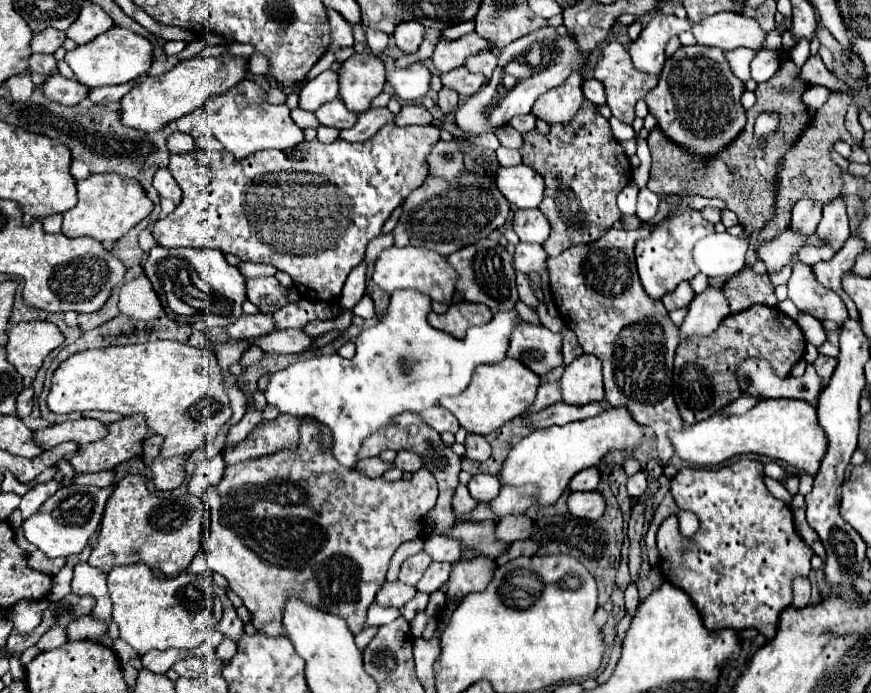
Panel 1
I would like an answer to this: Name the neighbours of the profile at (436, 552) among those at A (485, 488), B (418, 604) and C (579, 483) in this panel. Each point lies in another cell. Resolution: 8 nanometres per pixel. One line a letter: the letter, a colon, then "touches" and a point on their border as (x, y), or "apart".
A: apart
B: apart
C: apart

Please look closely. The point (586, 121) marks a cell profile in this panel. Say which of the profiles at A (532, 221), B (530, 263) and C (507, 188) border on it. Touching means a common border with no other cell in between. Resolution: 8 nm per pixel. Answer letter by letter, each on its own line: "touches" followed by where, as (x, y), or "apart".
A: touches (548, 221)
B: touches (544, 250)
C: touches (541, 176)

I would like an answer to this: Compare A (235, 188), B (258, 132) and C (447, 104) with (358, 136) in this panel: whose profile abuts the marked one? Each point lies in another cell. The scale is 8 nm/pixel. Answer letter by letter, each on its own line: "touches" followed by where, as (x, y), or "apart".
A: touches (368, 138)
B: apart
C: apart

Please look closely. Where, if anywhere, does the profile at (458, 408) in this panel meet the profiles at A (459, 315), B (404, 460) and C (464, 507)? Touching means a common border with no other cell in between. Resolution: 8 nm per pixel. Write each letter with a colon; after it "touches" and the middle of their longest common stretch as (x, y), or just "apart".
A: apart
B: apart
C: apart

